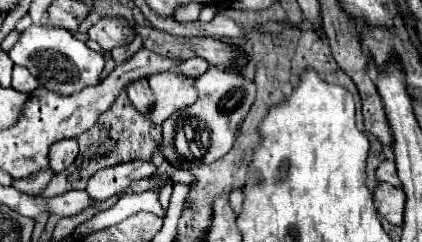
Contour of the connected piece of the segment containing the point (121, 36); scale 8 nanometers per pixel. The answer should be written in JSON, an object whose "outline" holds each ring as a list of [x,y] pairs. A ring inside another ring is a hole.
{"outline":[[[102,17],[96,25],[88,29],[88,37],[96,41],[104,51],[110,51],[118,45],[130,43],[134,39],[134,29],[124,19]]]}

